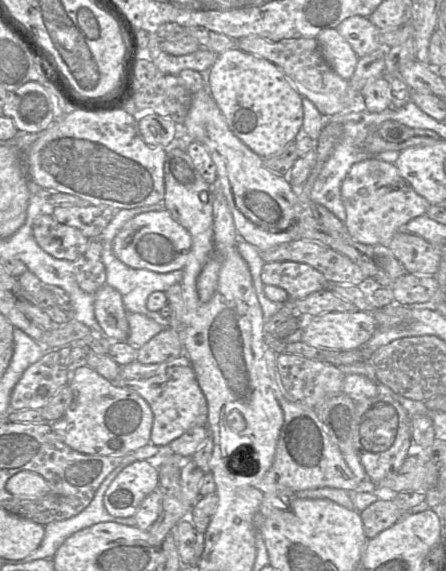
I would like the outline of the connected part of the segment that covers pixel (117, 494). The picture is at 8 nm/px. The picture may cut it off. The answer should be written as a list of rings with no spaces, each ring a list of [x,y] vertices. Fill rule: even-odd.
[[[147,460],[127,465],[108,487],[103,503],[114,517],[133,517],[143,500],[159,486],[159,473]]]

